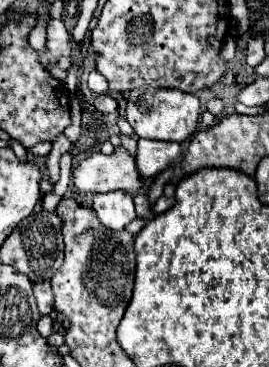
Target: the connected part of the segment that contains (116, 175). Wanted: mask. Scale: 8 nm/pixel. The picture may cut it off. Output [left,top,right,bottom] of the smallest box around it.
[72,147,142,193]

